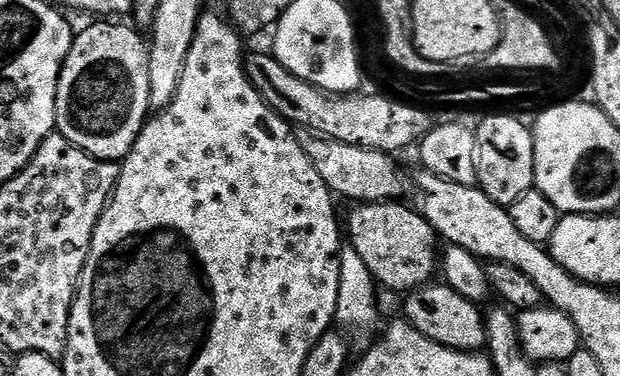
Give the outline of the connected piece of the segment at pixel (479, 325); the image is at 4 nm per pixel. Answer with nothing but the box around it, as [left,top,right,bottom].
[401,282,487,354]

